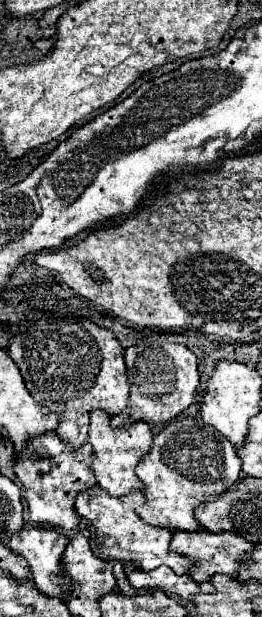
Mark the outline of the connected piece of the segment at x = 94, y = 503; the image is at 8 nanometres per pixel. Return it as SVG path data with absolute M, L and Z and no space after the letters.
M98 485L86 489L76 497L76 513L94 527L94 543L92 549L100 559L116 559L120 563L134 563L140 571L152 571L160 565L170 567L178 575L188 575L194 561L190 557L182 557L180 553L170 551L172 531L168 529L152 529L152 525L144 523L136 509L144 505L144 493L130 493L128 497L108 497Z

